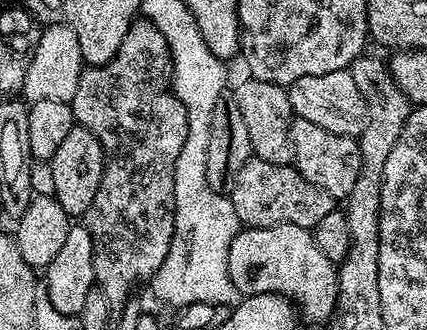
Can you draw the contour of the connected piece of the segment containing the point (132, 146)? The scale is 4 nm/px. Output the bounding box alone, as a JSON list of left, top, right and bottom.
[69,18,188,314]

